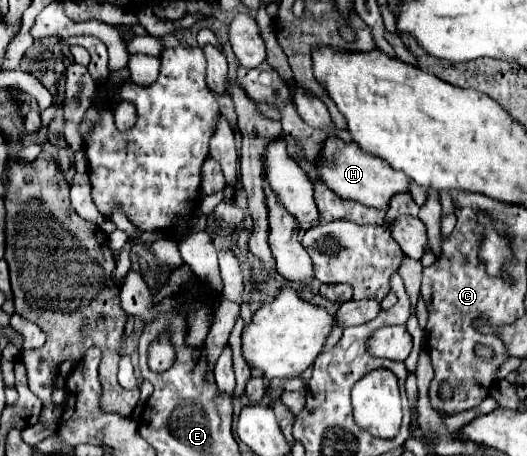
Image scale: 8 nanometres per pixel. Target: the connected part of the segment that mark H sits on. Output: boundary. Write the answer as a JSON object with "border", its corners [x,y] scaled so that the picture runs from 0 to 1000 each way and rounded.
{"border":[[[622,300],[615,309],[611,331],[607,331],[607,349],[600,357],[600,375],[603,375],[603,393],[619,410],[626,410],[641,432],[668,436],[668,441],[679,441],[687,450],[729,458],[729,463],[736,458],[740,432],[748,423],[778,414],[778,406],[774,406],[778,393],[763,375],[744,371],[721,344],[691,336],[676,314],[657,314],[649,305],[641,305],[641,300],[638,305]]]}

